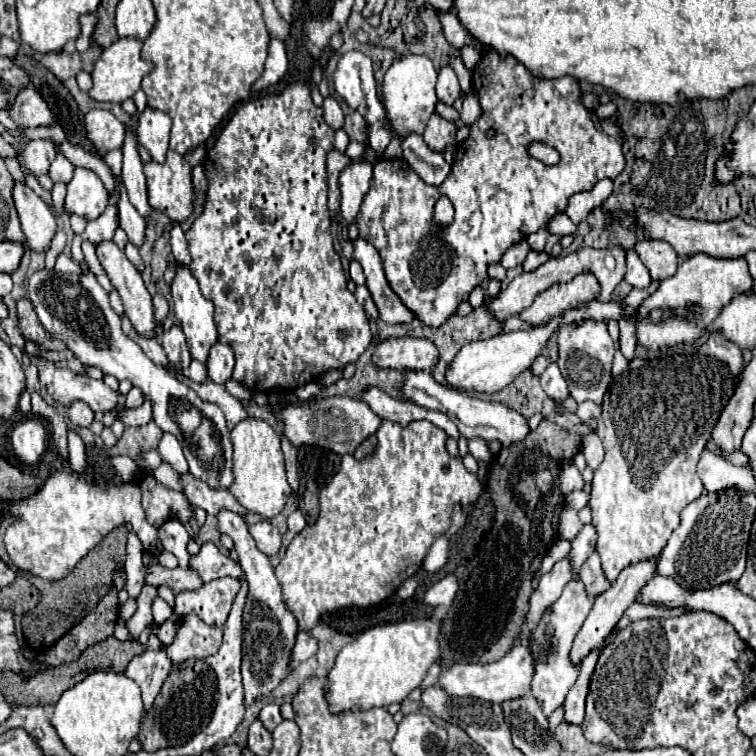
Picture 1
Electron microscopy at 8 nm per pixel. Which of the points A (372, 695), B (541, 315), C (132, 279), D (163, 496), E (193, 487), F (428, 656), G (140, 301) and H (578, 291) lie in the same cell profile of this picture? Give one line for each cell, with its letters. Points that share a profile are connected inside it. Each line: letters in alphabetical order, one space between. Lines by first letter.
A F
B H
C G
D
E

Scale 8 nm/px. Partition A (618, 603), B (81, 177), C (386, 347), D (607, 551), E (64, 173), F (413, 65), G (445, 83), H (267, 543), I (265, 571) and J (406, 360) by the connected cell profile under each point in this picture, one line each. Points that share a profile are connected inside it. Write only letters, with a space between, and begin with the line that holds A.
A
B
C J
D
E
F
G
H
I

